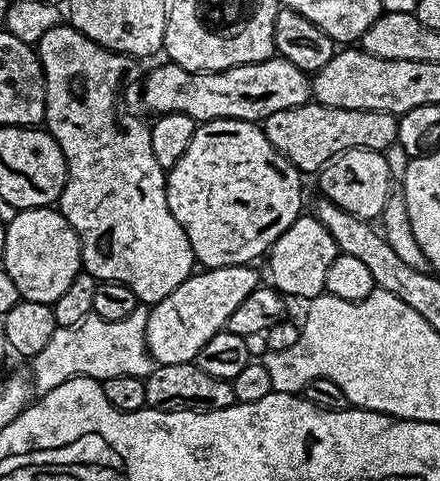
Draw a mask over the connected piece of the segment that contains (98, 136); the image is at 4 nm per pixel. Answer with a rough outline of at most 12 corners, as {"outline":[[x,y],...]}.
{"outline":[[71,24],[38,43],[58,209],[83,273],[161,302],[194,273],[137,59]]}

